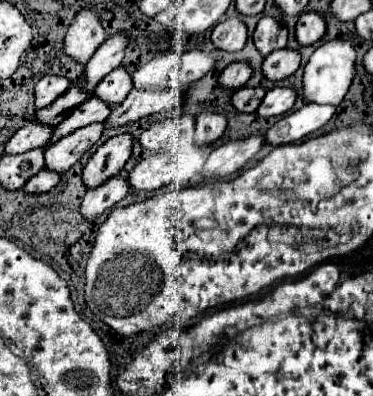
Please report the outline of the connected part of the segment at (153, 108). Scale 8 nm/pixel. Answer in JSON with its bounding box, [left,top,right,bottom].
[106,88,184,126]

